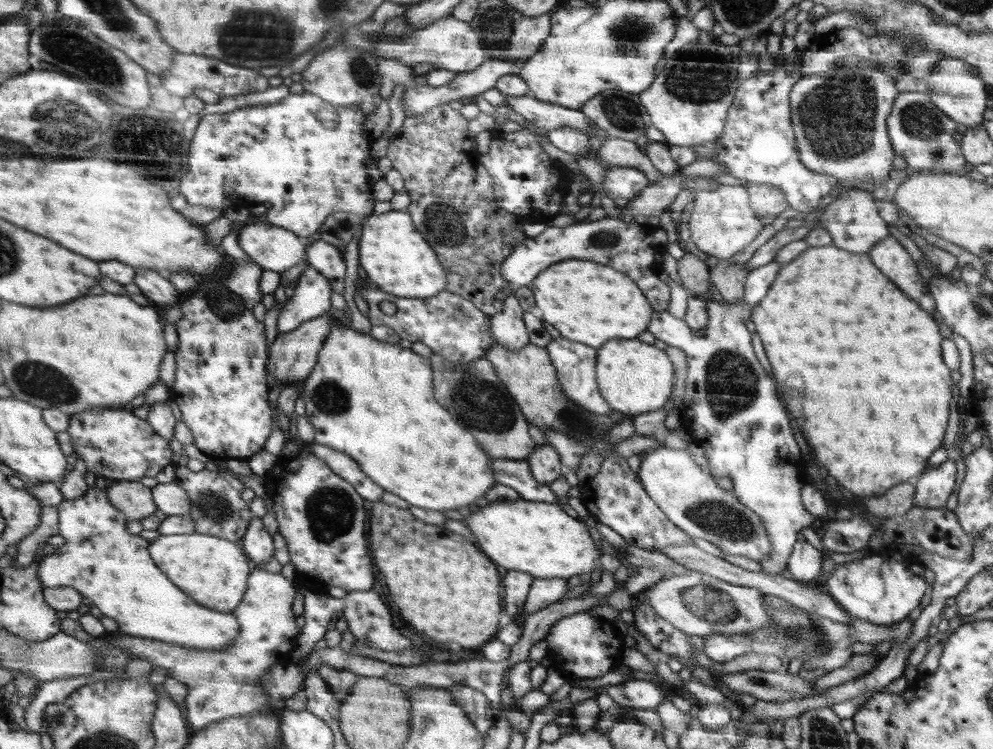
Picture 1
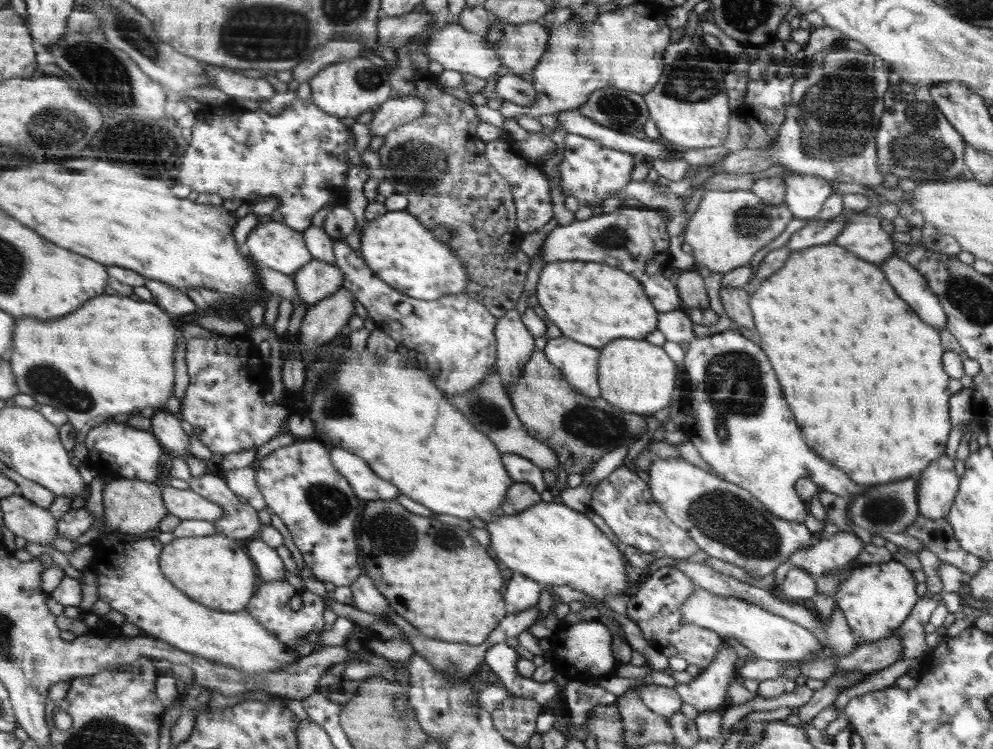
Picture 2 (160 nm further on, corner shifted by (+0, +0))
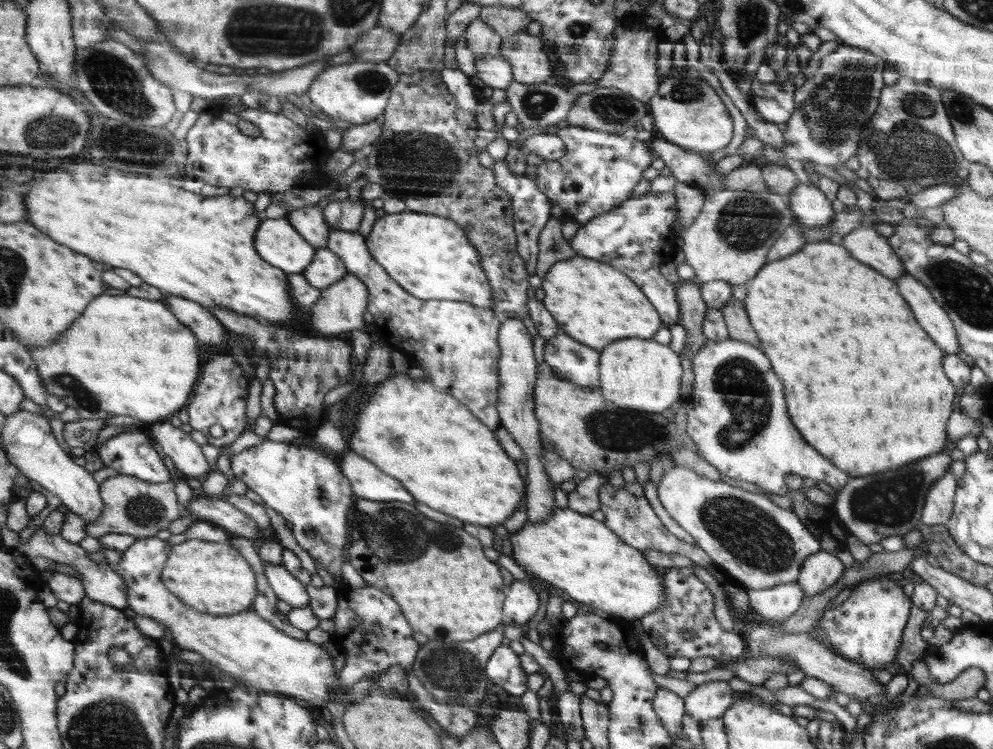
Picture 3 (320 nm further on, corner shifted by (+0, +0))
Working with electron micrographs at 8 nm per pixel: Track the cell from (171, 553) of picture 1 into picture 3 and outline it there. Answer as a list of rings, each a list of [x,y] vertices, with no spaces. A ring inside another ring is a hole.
[[[186,540],[172,546],[168,562],[161,573],[166,589],[174,593],[182,603],[214,616],[236,615],[250,608],[258,594],[254,572],[230,544],[228,540]]]

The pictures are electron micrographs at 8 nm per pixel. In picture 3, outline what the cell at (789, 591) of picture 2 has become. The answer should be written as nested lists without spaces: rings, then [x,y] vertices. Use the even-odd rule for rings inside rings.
[[[796,583],[782,584],[765,590],[746,592],[752,612],[762,620],[780,623],[798,611],[806,596]]]

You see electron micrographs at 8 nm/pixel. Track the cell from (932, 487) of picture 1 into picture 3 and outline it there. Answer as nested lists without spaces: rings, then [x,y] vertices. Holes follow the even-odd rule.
[[[949,468],[929,491],[921,514],[921,523],[930,526],[934,524],[944,525],[944,522],[949,522],[948,518],[953,514],[956,506],[954,492],[957,492],[959,486],[960,482],[956,482],[954,473]]]

